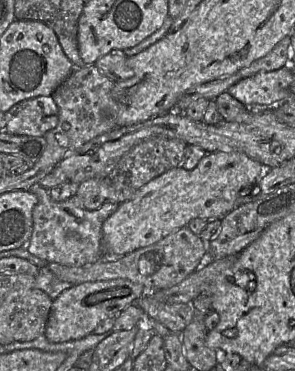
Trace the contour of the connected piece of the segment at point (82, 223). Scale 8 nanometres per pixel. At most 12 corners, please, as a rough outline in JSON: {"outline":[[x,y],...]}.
{"outline":[[37,183],[28,251],[48,263],[106,256],[102,225],[118,208],[54,201]]}

